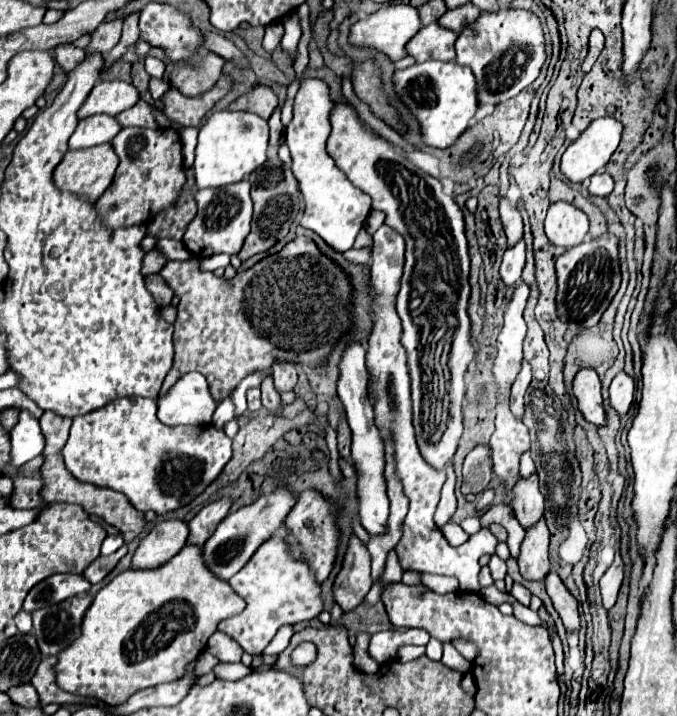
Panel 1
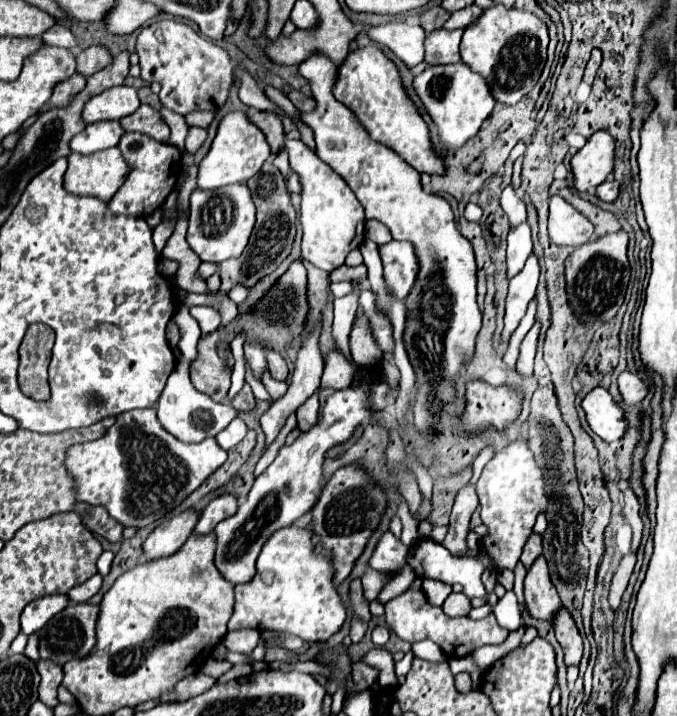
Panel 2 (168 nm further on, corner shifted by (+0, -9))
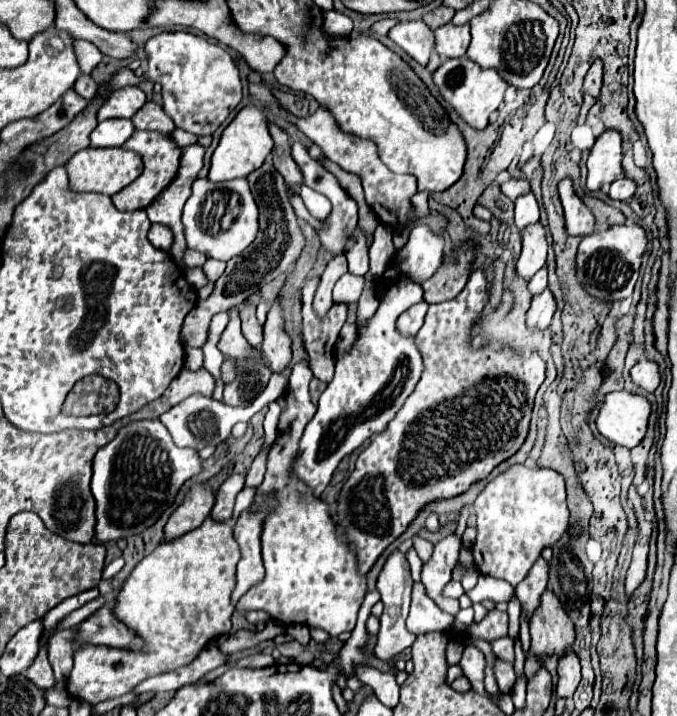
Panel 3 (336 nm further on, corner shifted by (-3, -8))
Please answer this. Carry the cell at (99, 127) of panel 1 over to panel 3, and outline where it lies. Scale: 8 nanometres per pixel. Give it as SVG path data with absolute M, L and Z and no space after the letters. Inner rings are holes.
M111 118L97 124L97 128L91 132L91 146L99 148L113 148L123 146L125 140L133 134L133 122L123 118Z

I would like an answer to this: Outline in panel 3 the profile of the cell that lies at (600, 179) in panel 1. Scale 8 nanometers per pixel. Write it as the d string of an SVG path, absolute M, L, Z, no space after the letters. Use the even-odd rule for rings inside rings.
M619 178L611 184L609 188L609 198L611 200L629 200L635 192L635 182L629 178Z

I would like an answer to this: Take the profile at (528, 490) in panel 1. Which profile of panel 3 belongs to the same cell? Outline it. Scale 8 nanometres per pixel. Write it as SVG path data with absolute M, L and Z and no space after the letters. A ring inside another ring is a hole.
M539 556L539 560L531 566L531 572L527 572L525 580L521 580L515 588L515 594L521 600L521 606L527 610L527 614L531 614L539 604L539 596L547 586L547 570L549 566L545 558Z

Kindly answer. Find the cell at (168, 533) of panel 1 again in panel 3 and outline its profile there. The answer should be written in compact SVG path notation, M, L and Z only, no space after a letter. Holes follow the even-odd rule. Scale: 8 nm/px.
M207 484L193 486L191 492L185 496L185 502L169 516L163 530L163 540L175 540L201 526L209 516L213 504L215 494Z

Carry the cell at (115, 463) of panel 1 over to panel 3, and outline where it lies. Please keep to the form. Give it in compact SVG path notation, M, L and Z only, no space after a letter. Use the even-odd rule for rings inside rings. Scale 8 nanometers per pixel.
M159 420L129 422L93 458L91 492L97 502L95 538L107 542L141 534L175 502L179 488L201 470L203 460L199 452L175 446Z

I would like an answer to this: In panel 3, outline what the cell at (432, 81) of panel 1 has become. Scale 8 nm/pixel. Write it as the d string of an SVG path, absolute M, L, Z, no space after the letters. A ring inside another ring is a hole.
M461 56L461 58L455 58L455 60L445 60L433 72L433 84L439 88L439 94L443 96L443 100L459 114L459 118L475 130L483 130L487 126L489 114L493 110L497 110L497 106L501 104L503 94L507 90L507 84L497 74L497 70L493 70L493 68L483 70L481 66L477 66L467 56Z

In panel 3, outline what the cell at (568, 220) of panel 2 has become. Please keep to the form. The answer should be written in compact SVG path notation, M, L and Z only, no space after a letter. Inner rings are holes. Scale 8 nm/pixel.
M571 178L559 182L559 198L565 212L565 230L569 236L589 236L595 228L595 218L587 210L587 206L577 198Z

